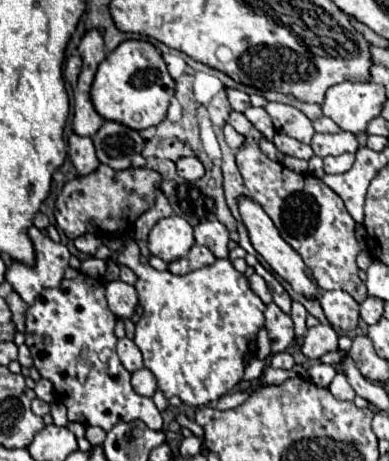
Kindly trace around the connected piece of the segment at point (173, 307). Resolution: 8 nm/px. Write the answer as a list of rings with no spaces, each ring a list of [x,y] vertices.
[[[134,238],[126,242],[126,250],[120,254],[120,262],[136,274],[134,288],[138,292],[144,314],[136,324],[134,342],[144,356],[144,366],[156,376],[162,394],[166,398],[178,396],[188,406],[204,406],[232,392],[240,384],[246,364],[250,364],[256,356],[256,334],[264,326],[266,310],[262,300],[250,290],[246,276],[240,274],[230,260],[216,260],[214,264],[184,276],[176,276],[168,270],[158,272],[150,264],[142,264],[138,260],[138,246]]]

